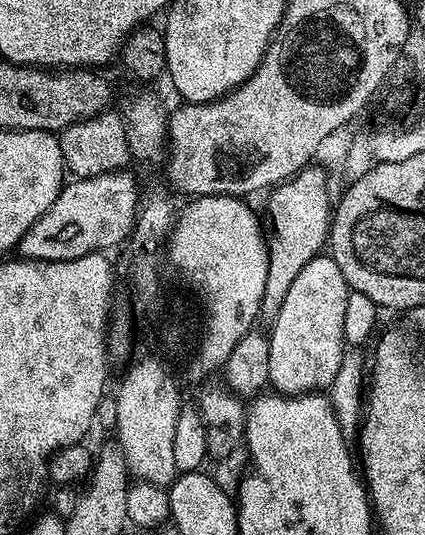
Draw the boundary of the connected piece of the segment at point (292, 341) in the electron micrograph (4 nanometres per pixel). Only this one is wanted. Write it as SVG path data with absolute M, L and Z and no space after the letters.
M319 253L298 273L277 319L270 324L268 381L273 392L310 395L331 388L346 354L342 320L349 290L342 269L338 269L331 254Z

